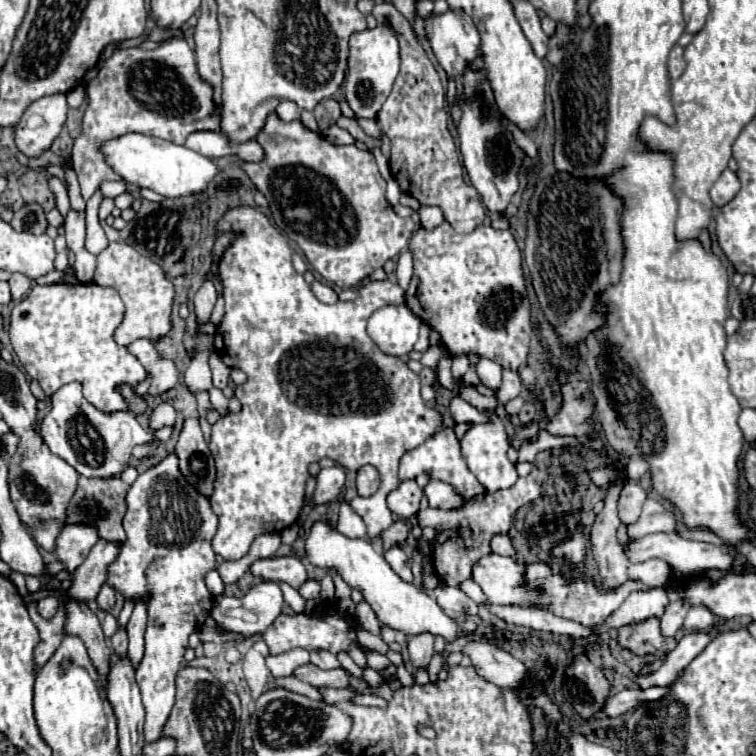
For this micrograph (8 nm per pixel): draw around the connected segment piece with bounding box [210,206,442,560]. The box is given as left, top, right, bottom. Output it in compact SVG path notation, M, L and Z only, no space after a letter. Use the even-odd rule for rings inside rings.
M240 206L240 208L234 208L230 212L226 212L222 216L222 220L218 222L218 232L232 232L232 230L240 230L242 236L236 238L236 242L224 252L222 260L220 260L220 278L222 278L222 286L224 286L224 298L226 298L226 314L216 330L216 338L214 338L214 350L216 354L222 358L222 362L230 368L240 368L248 380L242 384L242 386L236 386L236 396L242 400L242 412L238 414L227 414L224 418L220 418L214 426L212 426L212 436L210 436L210 452L216 460L216 480L214 480L214 494L210 496L210 502L212 502L212 508L214 508L214 514L218 516L218 532L216 536L212 538L212 550L220 556L224 556L224 560L238 560L242 558L248 550L250 550L250 544L252 540L262 534L262 532L280 532L288 526L292 526L302 510L302 504L304 504L304 488L306 488L306 480L308 480L308 464L310 462L318 462L320 458L334 458L340 466L348 468L348 470L356 470L360 468L362 464L374 464L374 468L378 468L380 476L382 476L382 484L380 484L380 490L368 498L361 500L361 497L355 497L351 502L352 510L364 520L366 528L368 528L368 536L374 538L378 536L378 532L386 530L394 520L392 520L392 512L386 504L386 496L398 488L400 484L400 478L398 478L398 460L400 456L414 448L414 446L420 446L422 442L426 442L434 432L436 428L442 424L442 418L440 418L440 412L436 412L434 408L428 408L424 404L424 400L420 398L420 378L418 374L414 374L398 356L388 356L388 354L382 354L380 348L370 340L370 336L366 334L366 322L370 318L370 314L382 306L386 306L388 302L400 302L404 304L404 290L390 282L390 280L384 280L384 282L368 282L364 284L360 290L358 290L358 296L354 302L336 302L336 304L324 304L320 302L314 294L312 294L312 288L310 284L304 280L302 274L298 274L292 266L292 248L288 246L288 240L270 224L270 220L258 212L256 208L248 208L248 206Z

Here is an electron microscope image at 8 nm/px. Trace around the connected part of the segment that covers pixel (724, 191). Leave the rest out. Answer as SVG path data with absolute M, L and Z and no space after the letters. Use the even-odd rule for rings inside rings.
M724 170L716 184L710 188L710 198L716 206L728 204L740 190L740 180L732 170Z

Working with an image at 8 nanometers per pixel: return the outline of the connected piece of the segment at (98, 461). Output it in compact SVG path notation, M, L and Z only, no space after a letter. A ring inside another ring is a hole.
M78 382L64 384L52 396L52 408L42 420L42 440L46 446L66 460L78 474L88 478L110 478L118 476L126 466L136 444L148 442L152 430L146 430L138 424L136 416L130 412L106 414L98 412L84 396Z

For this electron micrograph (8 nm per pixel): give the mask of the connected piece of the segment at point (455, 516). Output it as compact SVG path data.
M534 468L526 478L518 478L518 482L516 482L512 488L502 490L502 492L496 492L496 496L484 498L484 500L478 502L478 504L466 504L466 508L450 510L450 512L438 512L438 510L426 510L426 512L422 512L422 510L420 510L420 512L418 512L418 524L420 524L422 528L434 526L434 528L440 528L440 530L442 530L440 536L434 540L434 554L432 554L434 570L436 570L440 582L446 582L446 584L450 584L450 586L456 586L456 584L460 584L462 580L470 578L470 576L472 576L472 566L476 564L476 560L482 558L484 554L490 554L490 552L492 552L492 550L490 550L490 538L492 538L494 534L498 534L498 532L506 534L506 532L510 530L510 526L512 526L512 514L514 514L520 506L524 506L524 504L528 504L528 502L540 498L540 494L542 494L542 476L540 476L540 470Z

